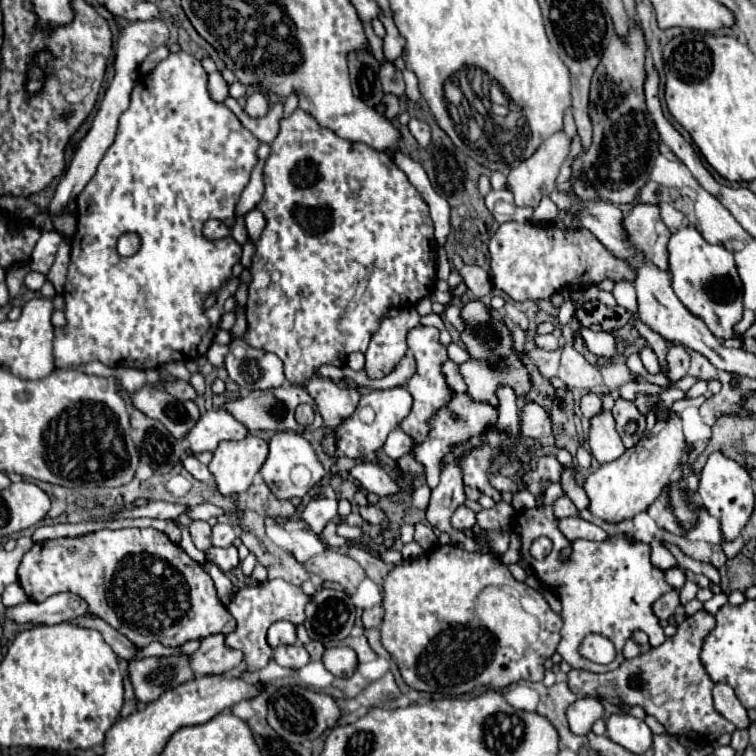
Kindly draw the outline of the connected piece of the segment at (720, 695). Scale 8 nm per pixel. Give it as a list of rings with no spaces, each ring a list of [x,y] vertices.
[[[716,683],[712,695],[714,695],[714,707],[720,715],[724,715],[728,721],[732,721],[738,729],[750,727],[750,719],[748,719],[746,709],[740,705],[734,691],[726,683]]]

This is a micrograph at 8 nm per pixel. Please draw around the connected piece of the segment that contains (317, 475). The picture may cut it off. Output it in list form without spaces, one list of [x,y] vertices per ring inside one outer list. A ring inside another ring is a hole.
[[[280,431],[270,439],[270,453],[260,469],[260,475],[276,499],[292,499],[304,497],[326,475],[326,471],[320,465],[312,445],[300,433]]]

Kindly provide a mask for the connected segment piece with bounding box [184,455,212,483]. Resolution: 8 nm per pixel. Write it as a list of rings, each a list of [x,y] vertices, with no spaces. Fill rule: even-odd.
[[[190,455],[190,457],[186,457],[184,459],[184,467],[198,479],[198,481],[210,481],[212,479],[212,473],[208,471],[208,467],[206,465],[202,465],[194,455]]]

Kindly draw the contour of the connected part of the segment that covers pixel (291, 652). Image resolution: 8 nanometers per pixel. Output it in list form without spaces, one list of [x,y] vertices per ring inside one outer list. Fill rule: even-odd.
[[[284,645],[274,651],[274,661],[288,669],[300,669],[308,663],[308,651],[302,645]]]

